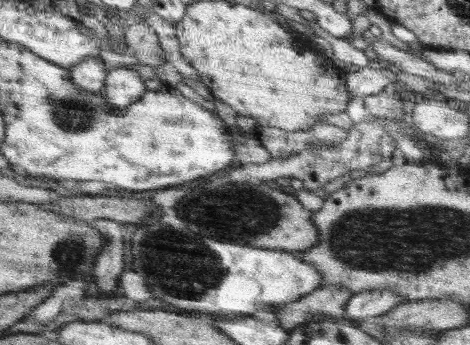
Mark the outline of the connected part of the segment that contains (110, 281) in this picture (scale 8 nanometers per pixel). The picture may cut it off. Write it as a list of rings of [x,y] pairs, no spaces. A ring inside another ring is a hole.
[[[97,219],[89,223],[105,233],[107,241],[109,241],[109,245],[103,247],[105,251],[98,255],[99,261],[95,263],[95,277],[93,279],[99,285],[99,289],[105,293],[103,297],[122,298],[117,297],[115,293],[117,283],[119,283],[117,277],[123,273],[125,263],[127,263],[127,259],[123,259],[126,256],[123,251],[123,239],[121,239],[119,225],[117,225],[117,221],[109,221],[109,219]]]

